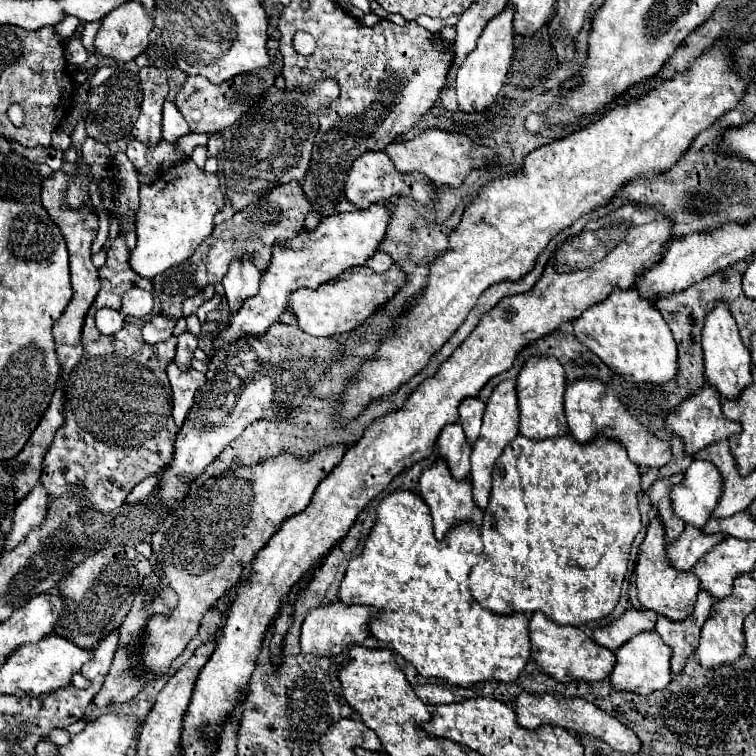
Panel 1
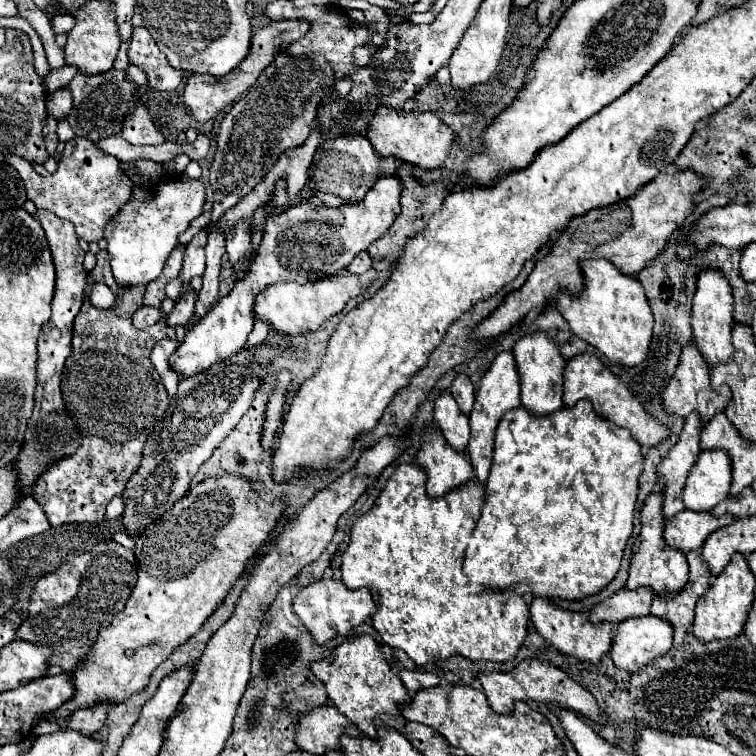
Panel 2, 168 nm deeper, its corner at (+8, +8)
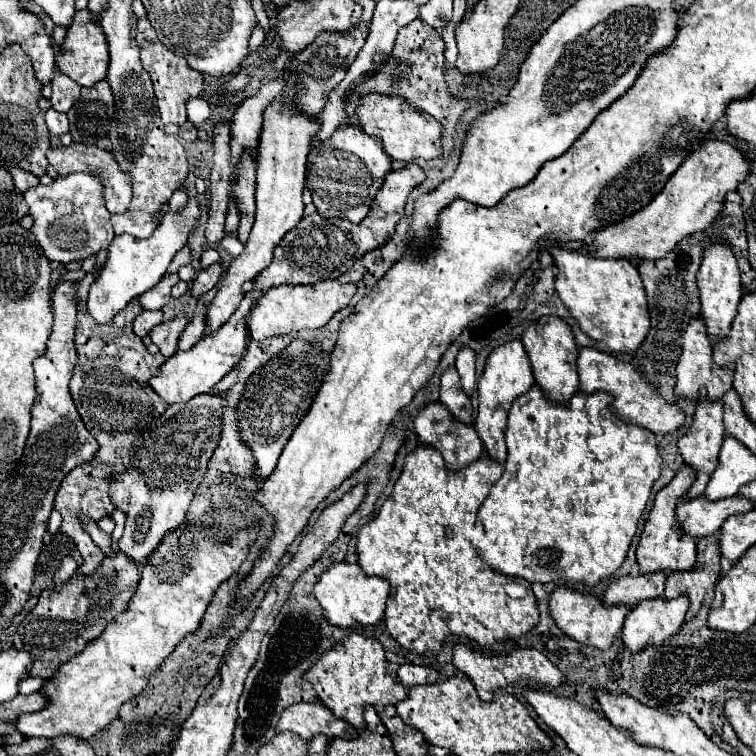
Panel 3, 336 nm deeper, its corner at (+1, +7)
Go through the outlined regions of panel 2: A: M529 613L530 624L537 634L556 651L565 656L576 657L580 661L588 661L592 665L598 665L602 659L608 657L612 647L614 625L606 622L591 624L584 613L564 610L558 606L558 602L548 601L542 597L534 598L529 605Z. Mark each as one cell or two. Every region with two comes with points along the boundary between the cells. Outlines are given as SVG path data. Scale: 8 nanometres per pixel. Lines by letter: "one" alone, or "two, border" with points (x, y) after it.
A: one

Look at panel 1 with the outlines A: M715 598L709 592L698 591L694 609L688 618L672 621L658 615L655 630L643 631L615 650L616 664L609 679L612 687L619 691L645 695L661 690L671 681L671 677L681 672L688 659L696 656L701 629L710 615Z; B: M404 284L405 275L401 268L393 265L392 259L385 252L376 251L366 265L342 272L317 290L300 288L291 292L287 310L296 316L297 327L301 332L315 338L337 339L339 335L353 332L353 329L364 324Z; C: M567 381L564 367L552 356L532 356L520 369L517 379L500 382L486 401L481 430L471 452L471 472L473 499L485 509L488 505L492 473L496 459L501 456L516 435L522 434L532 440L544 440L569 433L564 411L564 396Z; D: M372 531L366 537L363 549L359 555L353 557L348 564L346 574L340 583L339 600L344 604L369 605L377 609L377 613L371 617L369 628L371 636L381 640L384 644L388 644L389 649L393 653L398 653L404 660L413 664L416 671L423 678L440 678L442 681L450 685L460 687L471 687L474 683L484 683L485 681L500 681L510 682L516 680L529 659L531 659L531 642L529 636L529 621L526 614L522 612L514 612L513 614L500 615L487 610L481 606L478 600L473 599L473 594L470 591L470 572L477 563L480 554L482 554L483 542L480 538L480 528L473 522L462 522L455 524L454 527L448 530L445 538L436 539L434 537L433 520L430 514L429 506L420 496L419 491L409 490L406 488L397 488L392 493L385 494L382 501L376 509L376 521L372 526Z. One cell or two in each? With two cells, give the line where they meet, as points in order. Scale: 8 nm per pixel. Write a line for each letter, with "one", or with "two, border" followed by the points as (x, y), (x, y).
A: two, border (655, 630), (671, 650), (671, 676)
B: two, border (365, 265), (376, 272), (381, 272), (393, 265)
C: two, border (517, 379), (516, 397), (518, 402), (519, 433)
D: one

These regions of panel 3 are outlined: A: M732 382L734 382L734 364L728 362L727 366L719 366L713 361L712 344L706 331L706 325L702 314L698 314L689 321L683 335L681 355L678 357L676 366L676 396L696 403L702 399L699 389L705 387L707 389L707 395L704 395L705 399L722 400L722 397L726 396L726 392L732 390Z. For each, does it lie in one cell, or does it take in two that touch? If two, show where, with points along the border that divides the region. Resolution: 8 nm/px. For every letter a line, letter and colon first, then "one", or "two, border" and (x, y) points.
A: one

